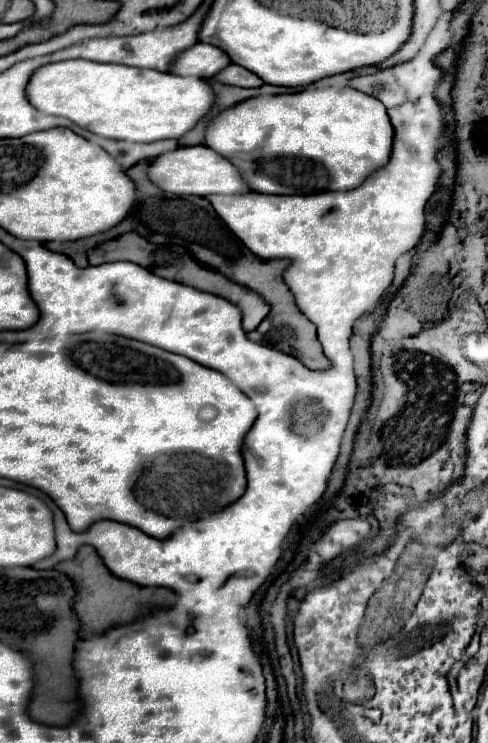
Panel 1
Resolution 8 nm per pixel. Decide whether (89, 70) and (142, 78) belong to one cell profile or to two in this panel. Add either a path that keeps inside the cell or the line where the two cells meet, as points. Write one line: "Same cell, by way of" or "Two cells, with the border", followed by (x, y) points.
Same cell, by way of (116, 76)

